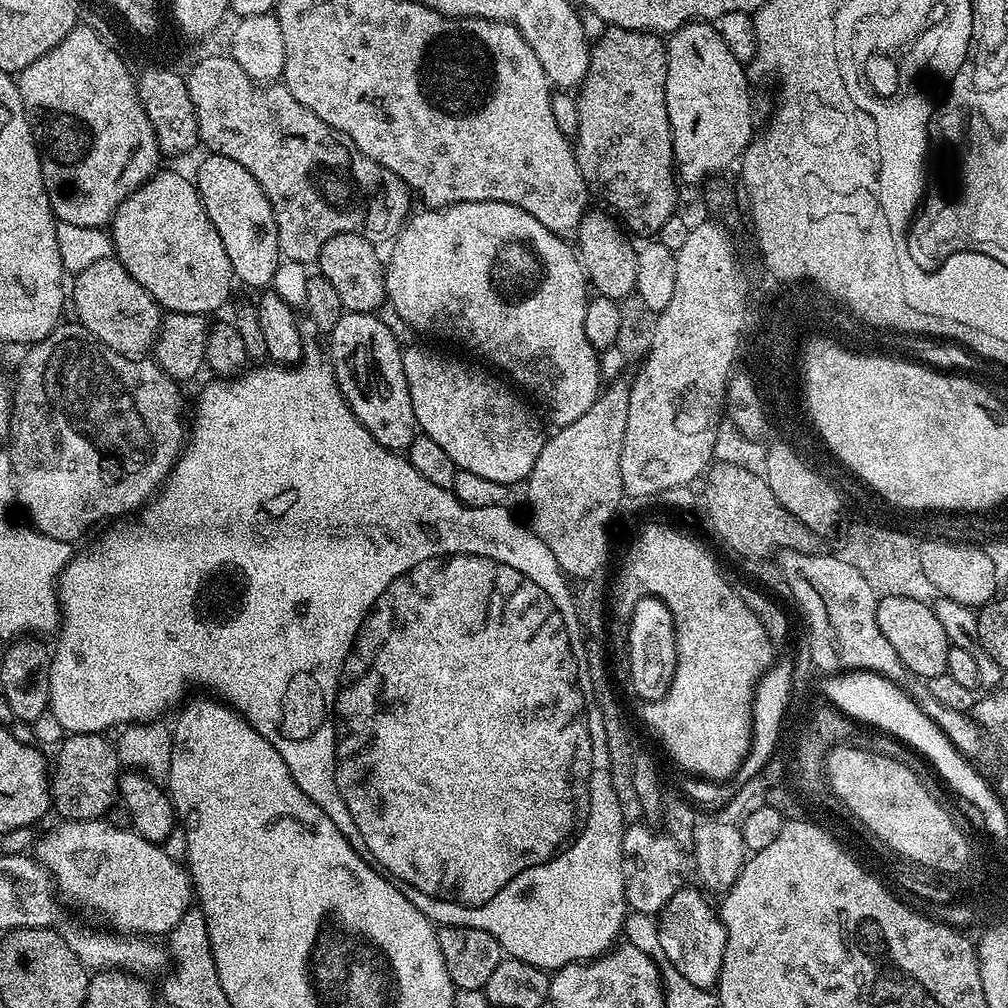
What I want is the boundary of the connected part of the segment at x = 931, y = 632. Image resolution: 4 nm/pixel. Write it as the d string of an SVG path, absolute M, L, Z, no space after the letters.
M881 596L876 602L876 617L878 630L886 642L894 646L898 658L902 658L905 668L913 677L927 678L948 671L946 654L950 645L931 603L908 597Z

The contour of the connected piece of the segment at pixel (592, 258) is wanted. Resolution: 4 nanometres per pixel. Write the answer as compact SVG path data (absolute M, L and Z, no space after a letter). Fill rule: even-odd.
M587 209L579 224L579 230L576 233L576 249L581 264L584 267L585 275L593 289L602 296L610 297L614 301L621 301L622 298L629 296L635 291L637 280L637 247L629 239L631 237L625 232L621 223L605 209L594 210Z

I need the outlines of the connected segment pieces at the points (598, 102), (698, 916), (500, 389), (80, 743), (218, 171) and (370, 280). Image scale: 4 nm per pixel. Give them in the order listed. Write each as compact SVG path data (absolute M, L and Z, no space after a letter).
M609 27L601 36L595 37L590 48L590 62L586 70L586 78L580 83L578 95L575 97L578 112L578 128L575 140L575 154L578 162L578 170L582 178L588 184L589 193L600 200L605 200L607 207L622 221L623 227L629 233L644 236L640 238L655 237L661 230L666 218L670 218L677 211L676 188L678 189L678 173L676 159L674 158L674 146L672 145L672 131L670 130L670 118L666 114L666 66L668 65L668 50L665 41L654 32L639 32L629 28Z
M690 886L677 891L659 913L659 941L667 963L689 979L695 986L715 989L725 956L726 932L720 917L707 900Z
M405 347L403 354L402 366L406 386L410 390L410 402L414 406L417 429L423 435L434 438L434 442L438 442L438 446L450 454L459 471L478 474L482 478L490 478L490 482L502 482L509 486L515 486L519 480L520 483L527 481L530 470L534 470L534 462L538 462L538 454L542 454L546 432L540 429L531 410L515 396L517 393L503 379L495 380L491 371L483 372L464 360L443 356L432 348Z
M77 732L63 737L64 745L50 772L50 804L60 820L98 820L117 803L122 765L113 741L98 732Z
M208 154L205 157L194 175L194 183L214 230L218 230L218 238L222 238L222 246L226 246L233 277L252 288L267 289L282 261L274 210L246 166L225 156Z
M334 234L334 238L330 238L330 242L326 242L320 251L320 259L318 261L319 275L326 278L326 282L330 282L330 286L334 286L334 290L338 293L338 302L342 302L344 312L370 312L379 313L380 307L385 307L386 293L384 291L384 270L386 267L382 256L376 253L377 245L371 240L362 238L358 234Z

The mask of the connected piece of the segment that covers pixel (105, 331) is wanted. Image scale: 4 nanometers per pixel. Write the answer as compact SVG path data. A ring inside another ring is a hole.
M115 258L94 262L92 266L86 267L81 272L75 273L73 282L70 284L70 308L76 311L75 319L83 328L91 334L98 342L110 346L123 356L140 358L144 352L153 347L156 342L156 335L160 333L160 322L162 319L162 309L157 304L156 299L148 293L128 271L120 265L120 261Z

